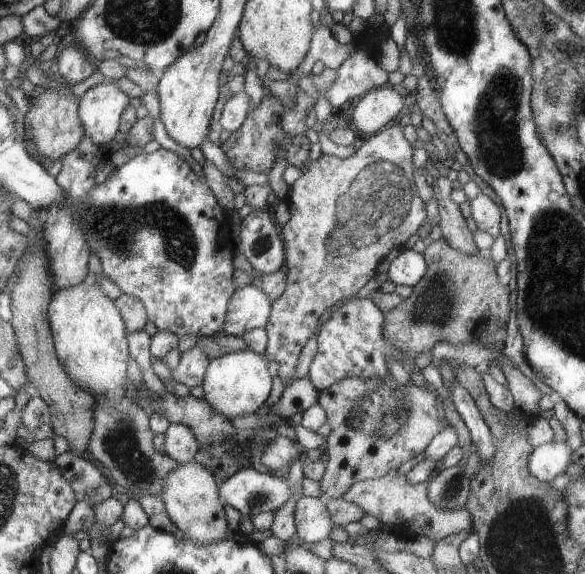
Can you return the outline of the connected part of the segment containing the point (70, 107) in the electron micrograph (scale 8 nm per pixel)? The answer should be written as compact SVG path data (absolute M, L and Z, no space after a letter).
M40 89L31 96L31 108L26 118L28 132L25 133L34 141L41 157L45 156L51 161L62 160L83 141L85 129L83 122L80 121L79 100L77 96L63 93L58 89Z

